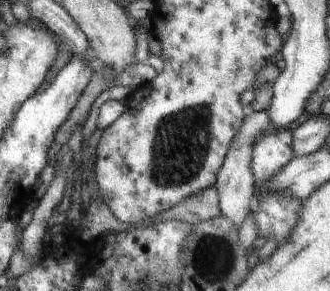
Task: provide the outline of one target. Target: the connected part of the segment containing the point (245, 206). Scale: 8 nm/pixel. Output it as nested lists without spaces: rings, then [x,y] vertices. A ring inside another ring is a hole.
[[[250,111],[247,112],[243,125],[239,133],[233,138],[229,151],[226,153],[223,165],[216,175],[215,187],[219,195],[219,207],[222,216],[235,223],[235,227],[240,227],[243,220],[250,211],[253,210],[253,201],[255,195],[255,175],[251,169],[251,160],[253,157],[253,147],[257,140],[271,129],[271,119],[267,111]]]

